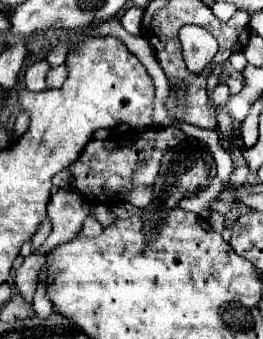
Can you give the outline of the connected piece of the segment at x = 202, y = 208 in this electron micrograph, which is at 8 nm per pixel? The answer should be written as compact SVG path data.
M216 176L214 180L210 180L210 186L208 186L204 192L200 192L198 196L184 198L184 200L180 202L180 206L182 206L184 210L188 210L188 212L194 212L194 214L198 214L198 216L208 218L210 202L212 202L212 198L216 198L216 192L220 192L220 188L222 188L222 182L220 182L220 178Z

